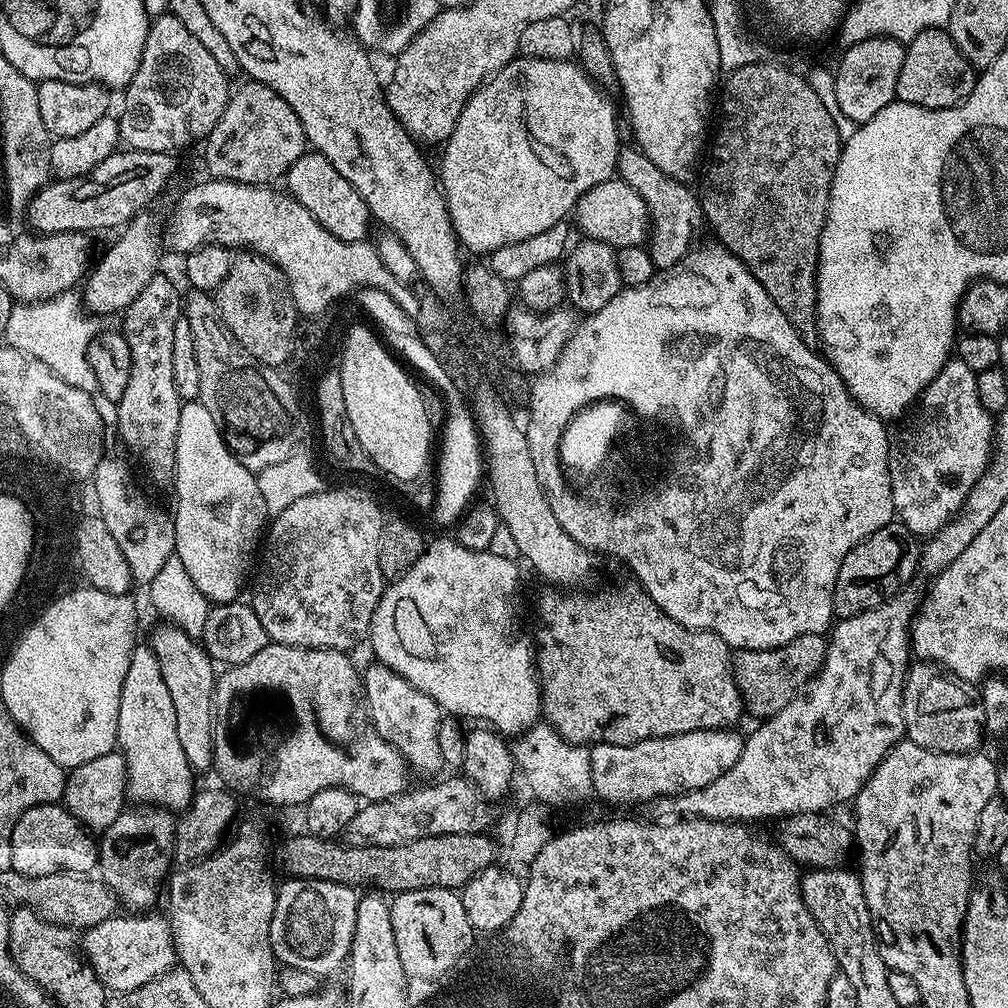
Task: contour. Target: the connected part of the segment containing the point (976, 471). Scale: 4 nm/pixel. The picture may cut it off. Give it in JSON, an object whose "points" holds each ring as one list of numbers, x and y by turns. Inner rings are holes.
{"points":[[955,358,938,370,911,413,912,421,888,445,895,519,918,538,933,536,954,520,992,459,994,416,978,398,977,373]]}

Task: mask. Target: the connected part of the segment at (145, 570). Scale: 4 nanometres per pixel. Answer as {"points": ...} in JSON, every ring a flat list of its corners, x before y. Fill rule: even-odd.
{"points":[[112,454,105,455,98,462,96,474,91,477,90,484,96,487,96,504,100,507,97,508,98,515,118,541,122,555,126,557,126,566,130,566,133,585,152,584,166,558,173,556,176,551,173,513,163,512,158,505,151,504,144,497,143,490,136,485,127,462]]}

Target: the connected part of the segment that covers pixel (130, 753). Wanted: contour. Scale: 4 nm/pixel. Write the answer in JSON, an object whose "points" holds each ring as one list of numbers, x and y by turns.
{"points":[[137,643,130,654,130,670,122,682,122,702,118,702,118,730,116,742,128,767,128,796,137,805,155,806,169,810,183,810,197,791,197,777,178,739,174,718,174,702,166,681,162,679,162,666,147,643]]}

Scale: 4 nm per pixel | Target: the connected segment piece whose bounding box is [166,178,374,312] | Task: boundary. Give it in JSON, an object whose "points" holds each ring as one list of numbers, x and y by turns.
{"points":[[204,178,201,184,196,184,193,188,188,189,176,204,176,209,172,212,172,217,166,222,166,244,169,248,172,247,174,251,179,254,187,254,205,248,207,244,220,244,223,248,230,248,233,250,247,250,249,253,257,256,264,256,267,260,272,261,273,264,278,265,283,269,287,269,288,276,291,277,292,286,295,288,296,300,303,309,308,312,319,312,322,308,332,308,335,305,335,300,340,300,343,296,351,297,357,289,369,287,370,280,368,280,368,267,374,264,374,248,371,243,355,240,354,242,346,242,339,240,334,234,330,234,330,230,324,227,313,218,310,210,306,210,306,206,302,206,296,199,287,191,281,190,280,193,275,192,275,187,265,186,262,184,239,184,238,182,230,182,229,180,217,180,215,178]]}

